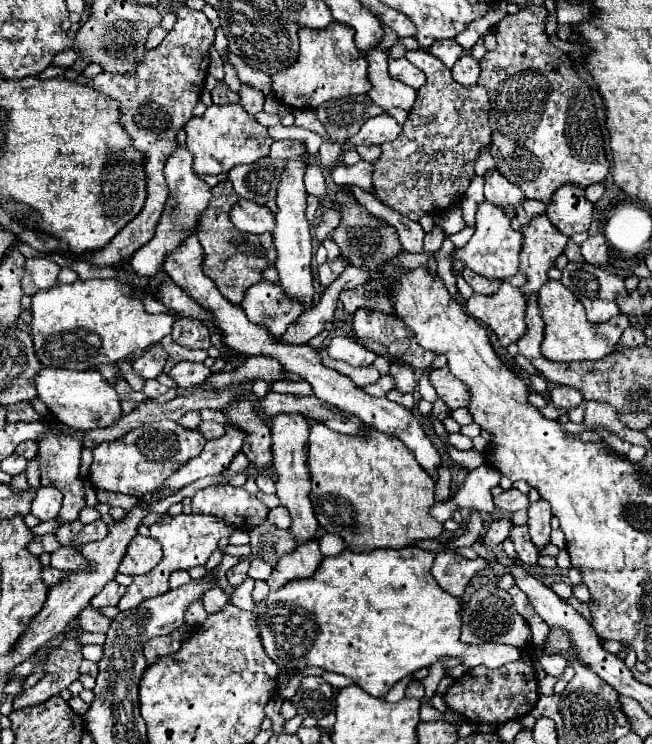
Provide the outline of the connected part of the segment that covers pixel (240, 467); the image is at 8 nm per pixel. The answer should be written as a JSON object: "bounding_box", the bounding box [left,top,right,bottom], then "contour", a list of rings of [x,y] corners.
{"bounding_box":[225,450,249,474],"contour":[[[239,450],[237,452],[237,456],[233,458],[233,462],[231,462],[231,466],[225,470],[225,474],[237,474],[237,472],[245,472],[249,468],[249,460],[247,460],[247,456]]]}

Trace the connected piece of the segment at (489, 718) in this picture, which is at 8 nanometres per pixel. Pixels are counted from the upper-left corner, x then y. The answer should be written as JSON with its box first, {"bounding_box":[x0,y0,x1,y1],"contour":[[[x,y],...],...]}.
{"bounding_box":[445,654,537,724],"contour":[[[525,654],[515,664],[505,664],[497,670],[489,670],[485,666],[477,666],[465,672],[459,680],[453,682],[453,686],[447,690],[445,704],[449,710],[465,716],[467,720],[479,724],[479,722],[507,722],[513,718],[521,718],[533,710],[537,704],[537,678],[533,670],[533,658],[531,654]]]}

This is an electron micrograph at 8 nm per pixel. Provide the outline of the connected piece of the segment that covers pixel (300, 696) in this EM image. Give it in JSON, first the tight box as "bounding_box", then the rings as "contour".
{"bounding_box":[291,676,335,718],"contour":[[[303,676],[301,688],[291,702],[295,704],[299,716],[323,718],[333,710],[331,704],[333,696],[335,696],[333,686],[327,684],[321,676]]]}

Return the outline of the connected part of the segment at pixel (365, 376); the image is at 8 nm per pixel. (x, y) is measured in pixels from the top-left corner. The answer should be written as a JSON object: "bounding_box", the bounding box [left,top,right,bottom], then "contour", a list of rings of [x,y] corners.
{"bounding_box":[319,348,379,386],"contour":[[[321,348],[319,350],[319,354],[321,354],[321,358],[323,358],[323,364],[327,366],[327,368],[333,368],[333,370],[337,370],[337,372],[341,372],[341,374],[345,374],[345,376],[349,376],[357,386],[367,386],[367,384],[375,384],[377,380],[379,380],[379,370],[371,364],[371,366],[361,366],[361,368],[357,368],[357,366],[351,366],[351,364],[345,364],[345,362],[341,362],[341,360],[331,360],[329,358],[329,354],[325,352],[325,348]]]}

